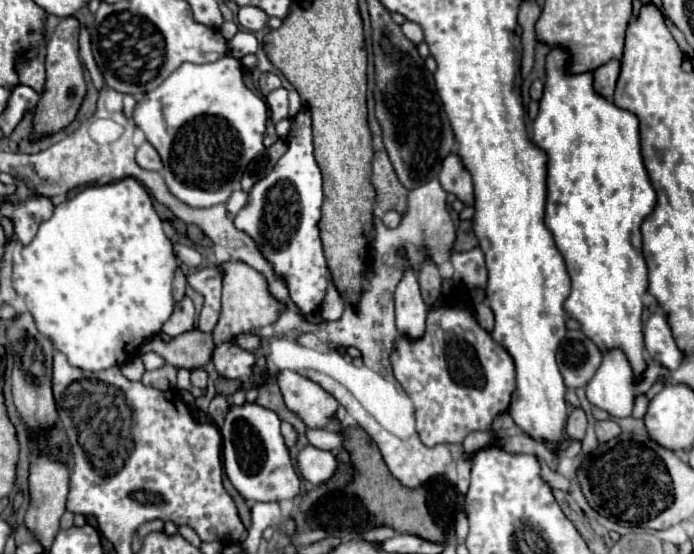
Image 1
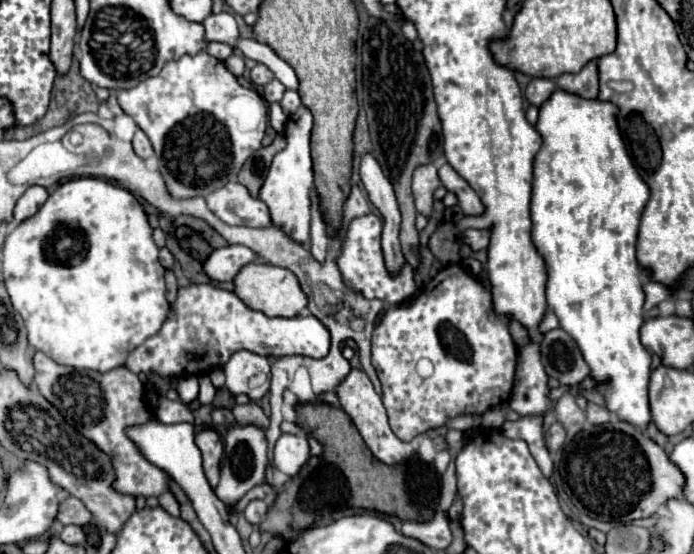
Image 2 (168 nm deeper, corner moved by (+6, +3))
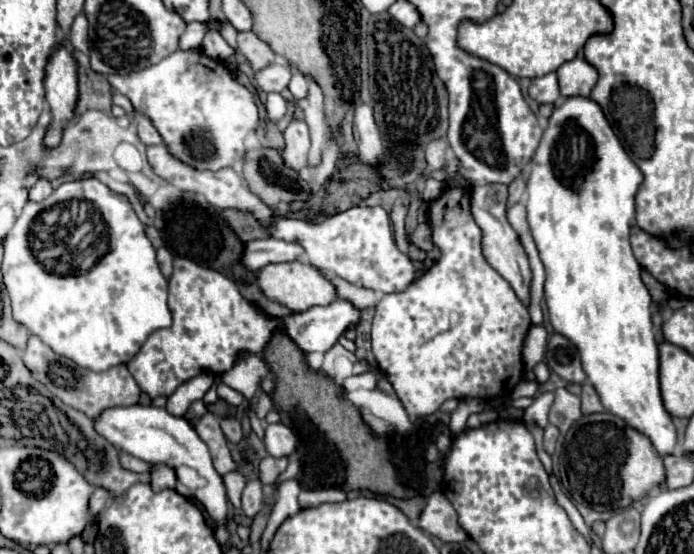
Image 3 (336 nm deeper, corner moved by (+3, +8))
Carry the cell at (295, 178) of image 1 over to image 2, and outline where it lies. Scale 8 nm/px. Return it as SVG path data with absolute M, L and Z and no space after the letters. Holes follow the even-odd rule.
M299 107L287 123L285 139L287 147L279 151L271 163L269 175L265 179L265 185L261 187L259 199L263 199L271 211L271 219L275 227L281 227L289 237L295 241L305 243L309 239L309 191L313 187L313 165L311 165L311 153L309 153L309 137L311 137L311 111L307 107Z

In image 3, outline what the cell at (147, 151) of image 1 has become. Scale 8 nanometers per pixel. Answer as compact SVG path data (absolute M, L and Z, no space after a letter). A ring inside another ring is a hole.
M140 116L140 122L138 122L138 136L140 136L142 144L146 144L146 146L162 144L162 138L160 138L158 130L152 126L152 122L150 122L146 116Z

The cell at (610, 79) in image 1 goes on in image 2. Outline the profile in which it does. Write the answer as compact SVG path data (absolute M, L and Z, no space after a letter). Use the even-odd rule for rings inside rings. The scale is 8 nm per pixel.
M589 61L579 73L565 73L557 77L557 87L579 95L583 99L597 99L599 79L597 79L597 61Z

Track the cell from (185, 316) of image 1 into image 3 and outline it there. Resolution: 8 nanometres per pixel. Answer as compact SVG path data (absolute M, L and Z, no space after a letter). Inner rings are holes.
M158 248L156 252L158 252L158 264L160 264L160 270L162 270L164 278L166 278L166 280L170 280L174 258L172 258L172 254L170 254L166 248Z

